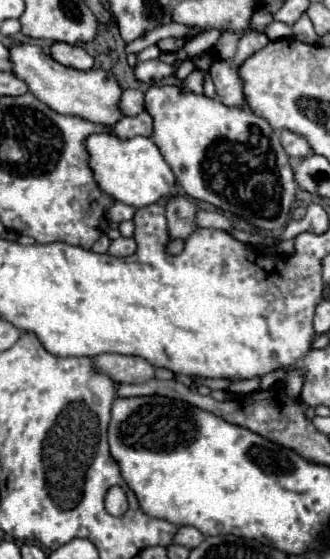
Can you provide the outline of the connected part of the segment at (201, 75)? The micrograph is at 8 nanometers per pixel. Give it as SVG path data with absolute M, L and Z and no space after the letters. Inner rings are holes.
M194 70L182 84L182 92L192 92L192 94L200 94L202 92L202 84L204 84L204 78L208 76L208 72L204 70Z

